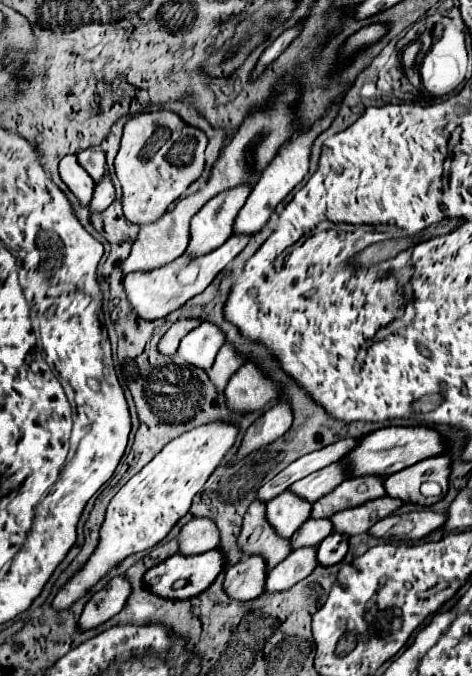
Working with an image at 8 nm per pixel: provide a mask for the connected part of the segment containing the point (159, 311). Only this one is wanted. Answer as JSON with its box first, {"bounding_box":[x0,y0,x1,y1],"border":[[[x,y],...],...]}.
{"bounding_box":[123,236,249,320],"border":[[[231,236],[221,248],[217,248],[215,252],[209,252],[201,258],[189,260],[187,256],[179,256],[177,260],[173,260],[171,264],[167,264],[163,268],[157,268],[151,272],[127,274],[123,284],[125,284],[125,294],[127,294],[129,304],[135,308],[137,316],[143,320],[165,318],[173,310],[181,308],[187,300],[197,296],[199,292],[203,292],[211,284],[211,280],[245,248],[247,242],[249,242],[249,236]]]}

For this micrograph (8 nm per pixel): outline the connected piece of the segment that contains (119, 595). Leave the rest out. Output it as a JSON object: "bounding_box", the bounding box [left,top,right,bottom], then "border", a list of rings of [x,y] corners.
{"bounding_box":[77,576,131,630],"border":[[[123,576],[111,578],[111,582],[103,590],[95,592],[91,600],[85,604],[85,610],[77,622],[77,630],[93,630],[109,618],[113,618],[123,608],[129,594],[131,586]]]}

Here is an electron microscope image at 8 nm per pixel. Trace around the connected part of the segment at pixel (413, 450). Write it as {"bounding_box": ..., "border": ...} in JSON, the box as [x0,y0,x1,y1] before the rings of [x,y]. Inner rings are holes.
{"bounding_box":[339,426,445,478],"border":[[[391,426],[391,428],[381,428],[367,436],[361,436],[357,440],[357,446],[351,452],[347,452],[339,462],[345,466],[345,474],[349,478],[359,478],[359,476],[385,478],[419,460],[437,456],[443,450],[445,450],[445,446],[443,446],[439,434],[427,426]]]}

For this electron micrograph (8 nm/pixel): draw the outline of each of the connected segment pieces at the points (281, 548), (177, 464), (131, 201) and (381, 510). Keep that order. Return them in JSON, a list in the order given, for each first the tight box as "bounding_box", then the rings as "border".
[{"bounding_box":[237,502,289,572],"border":[[[253,502],[243,516],[243,526],[237,536],[237,548],[241,550],[243,558],[247,556],[261,556],[265,560],[267,572],[271,572],[283,558],[289,556],[289,540],[275,536],[273,528],[267,524],[263,516],[265,504]]]},{"bounding_box":[51,422,237,612],"border":[[[223,422],[193,428],[171,440],[141,472],[137,472],[125,486],[121,486],[121,490],[111,498],[107,506],[95,552],[85,562],[85,566],[61,586],[51,602],[53,610],[61,612],[71,608],[127,556],[151,550],[155,544],[159,544],[177,524],[177,520],[187,514],[193,496],[203,488],[209,474],[223,462],[227,450],[235,442],[235,436],[237,428]]]},{"bounding_box":[115,110,207,224],"border":[[[157,110],[149,114],[139,114],[131,118],[125,124],[123,130],[123,140],[121,140],[121,150],[115,158],[115,172],[123,188],[123,212],[125,218],[133,224],[151,224],[157,222],[169,208],[171,202],[175,202],[189,186],[195,182],[205,166],[205,146],[207,146],[207,136],[193,126],[187,126],[177,114],[167,112],[167,110]]]},{"bounding_box":[331,496,403,536],"border":[[[383,496],[383,498],[377,498],[377,500],[369,500],[367,504],[361,504],[361,506],[355,506],[355,508],[341,510],[335,516],[331,516],[333,532],[345,534],[345,536],[363,534],[375,522],[379,522],[381,518],[393,514],[401,504],[403,502],[399,502],[399,500],[391,500],[389,496]]]}]

